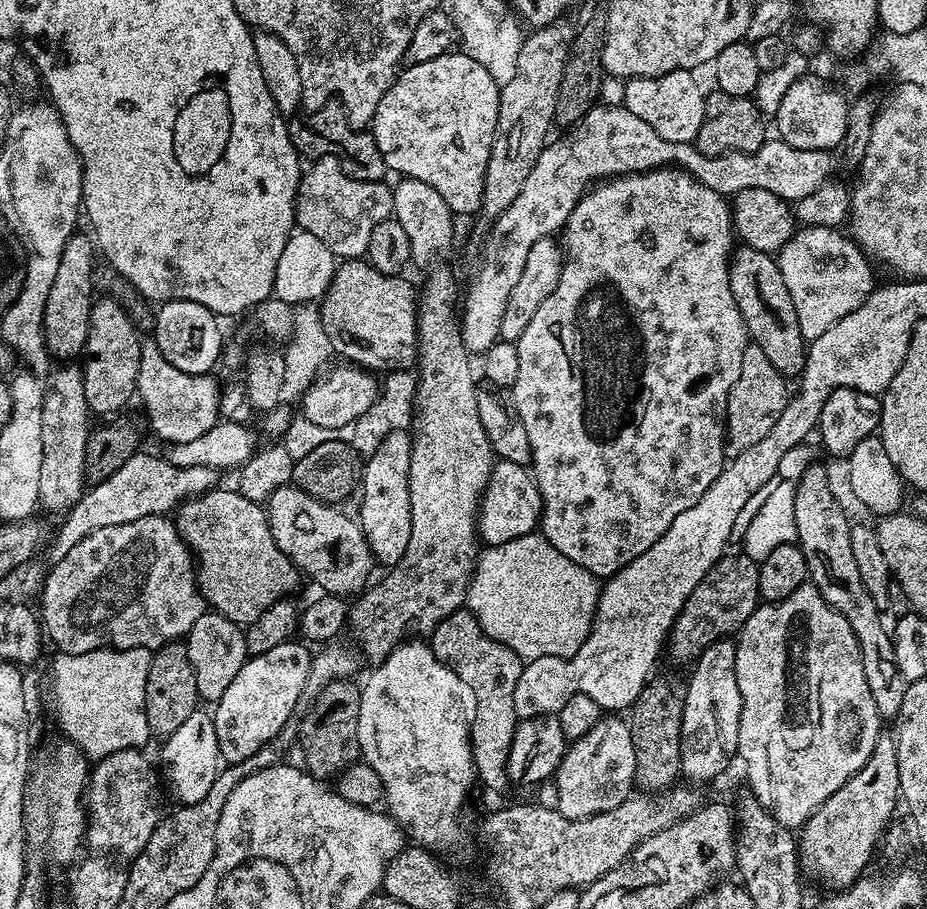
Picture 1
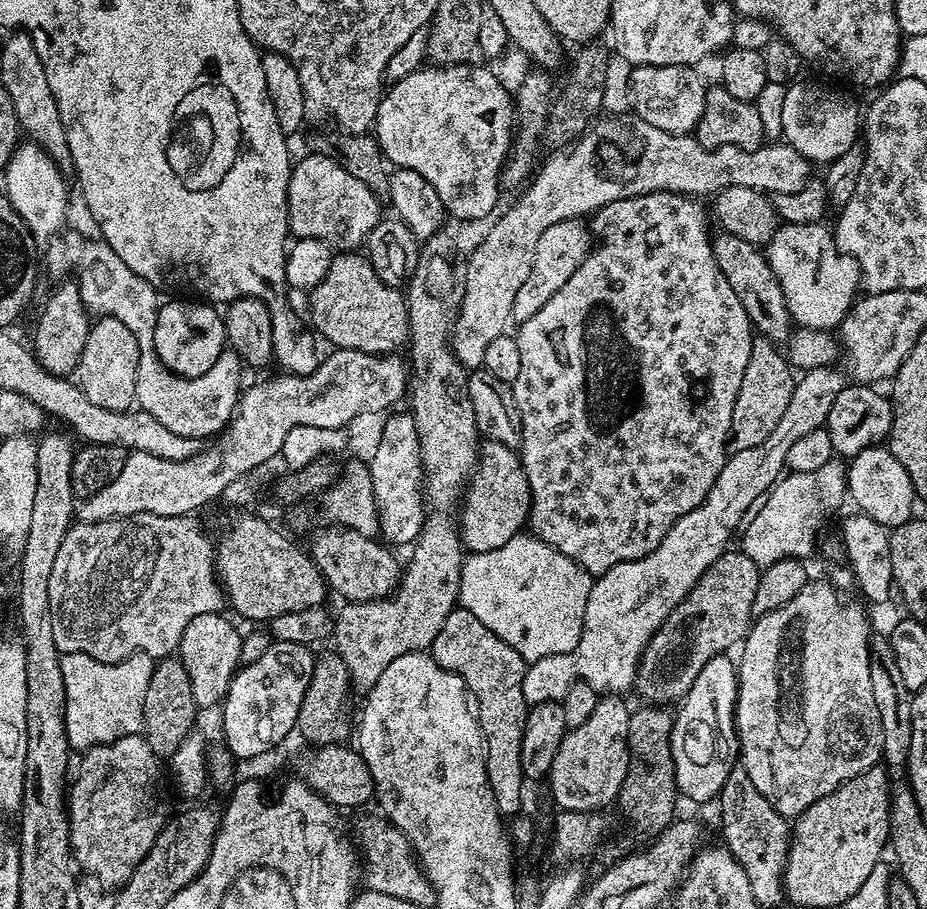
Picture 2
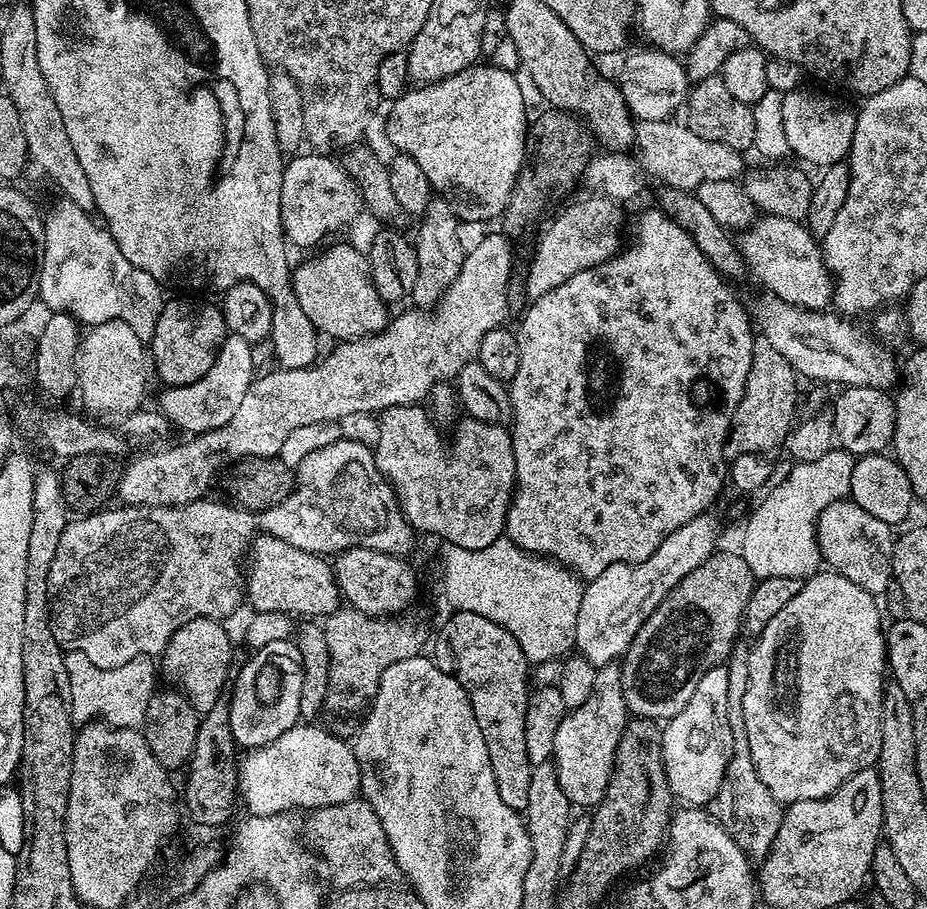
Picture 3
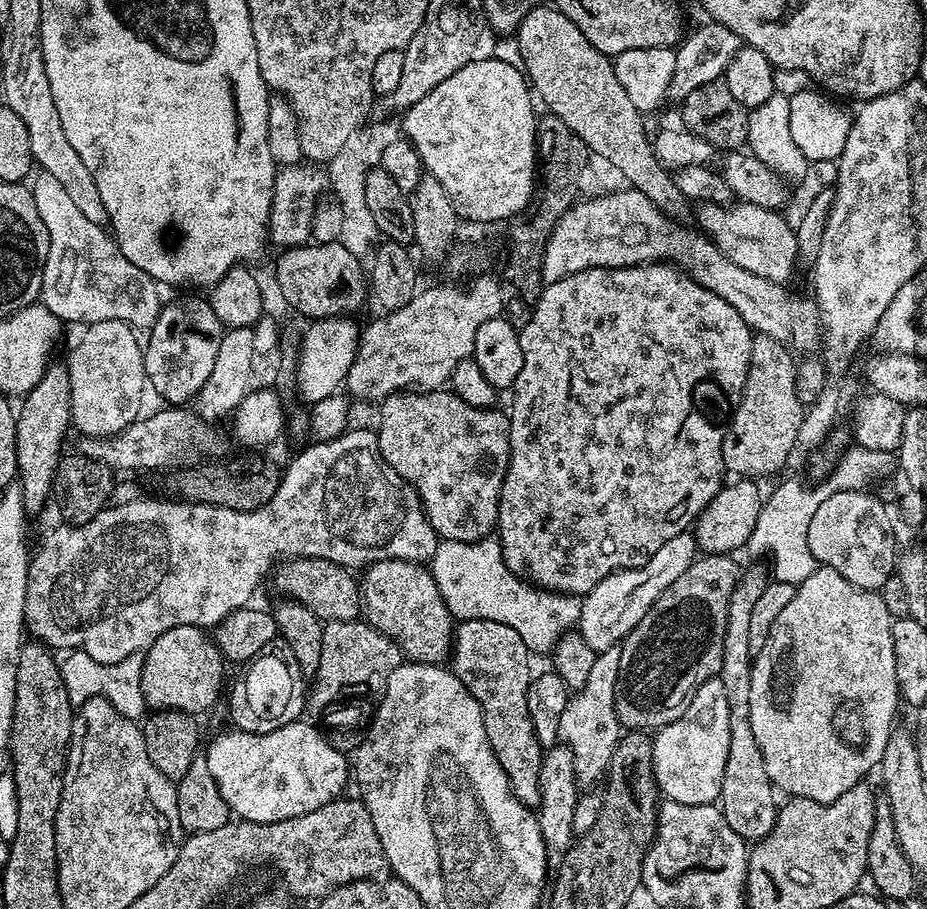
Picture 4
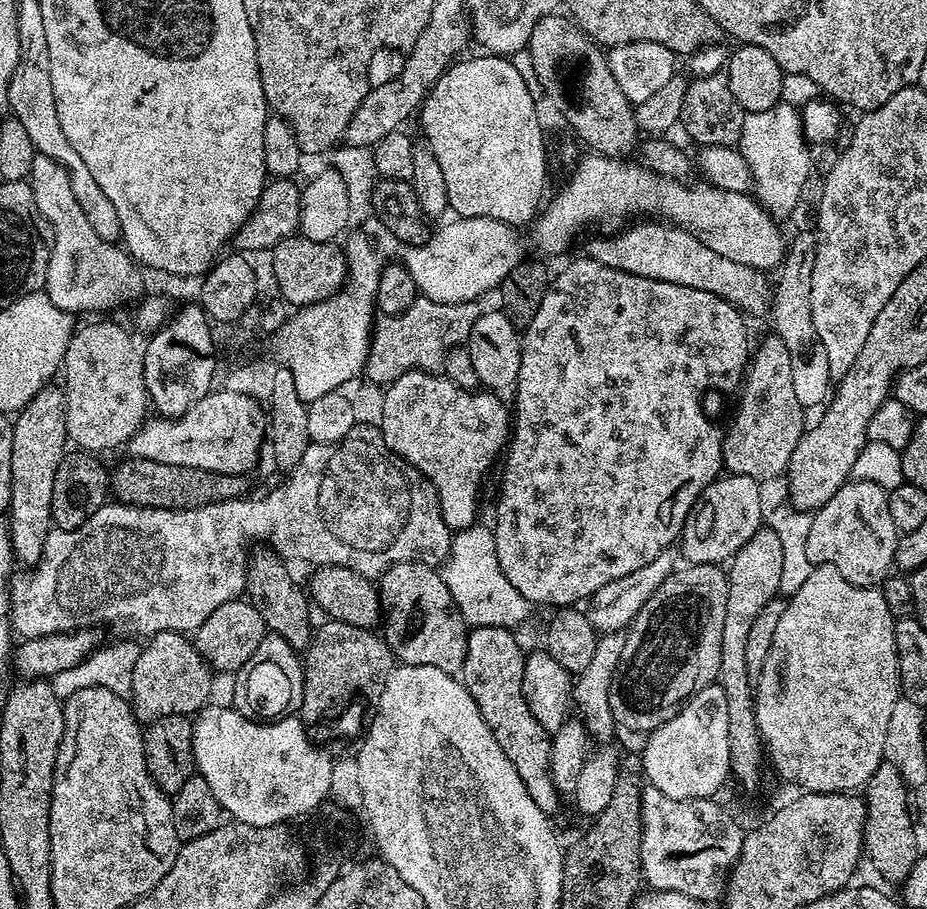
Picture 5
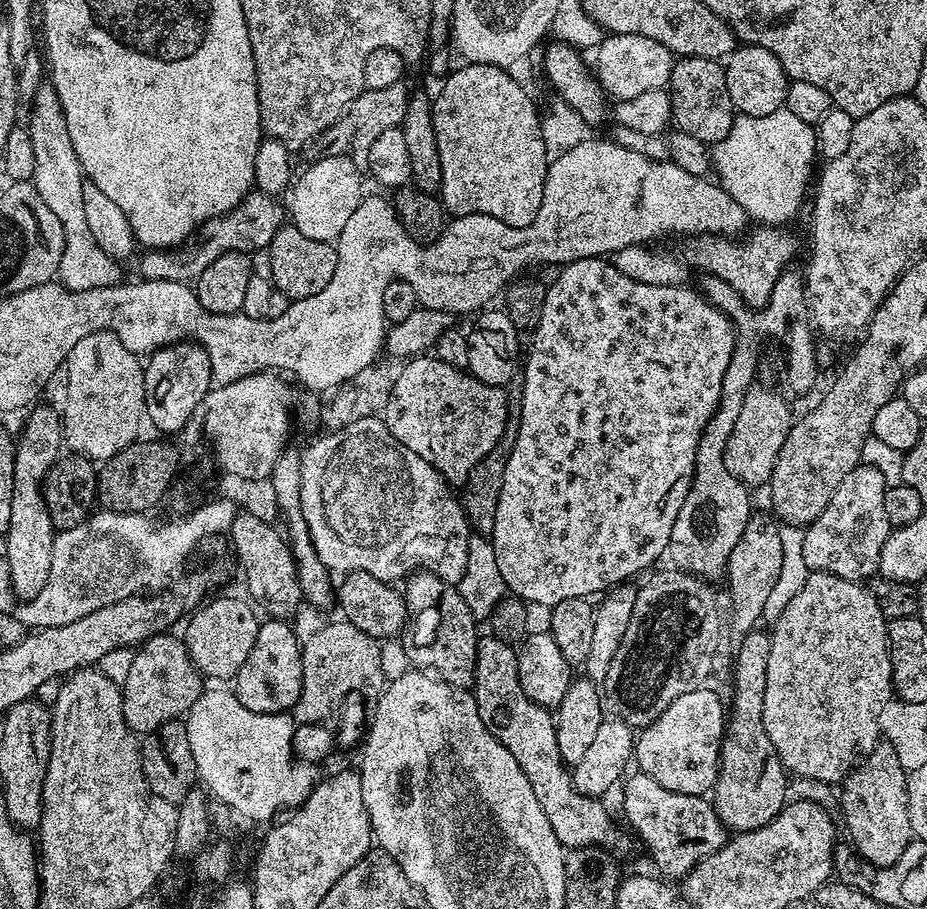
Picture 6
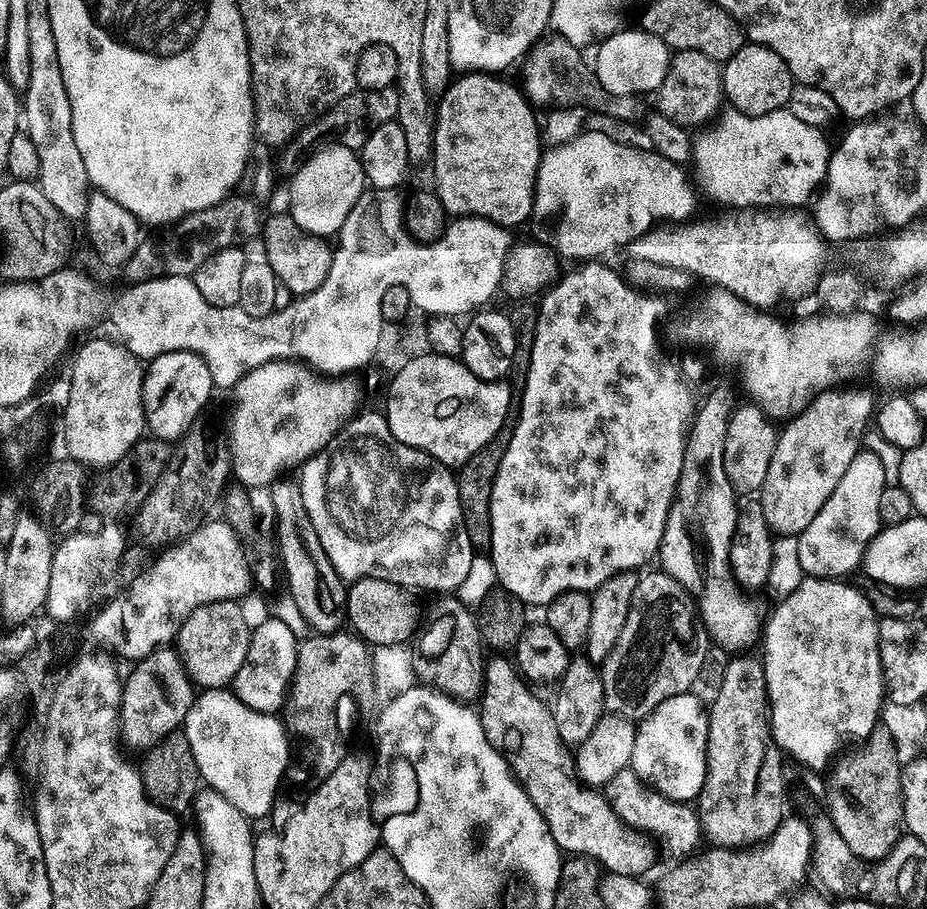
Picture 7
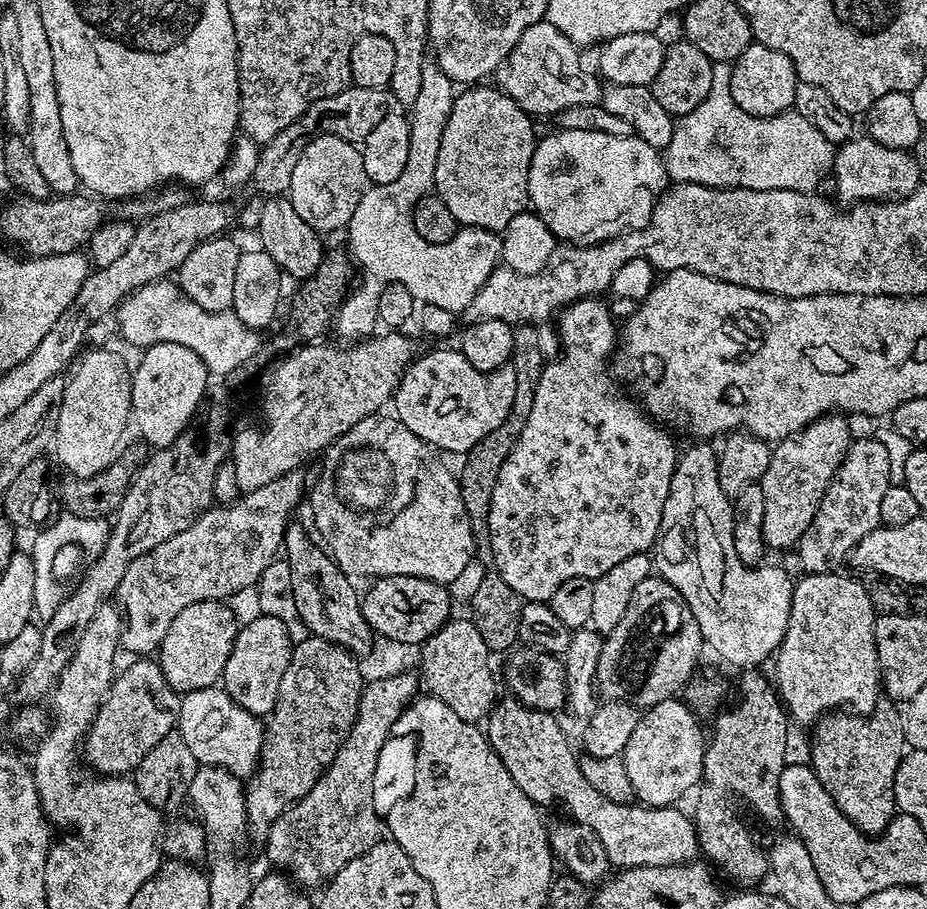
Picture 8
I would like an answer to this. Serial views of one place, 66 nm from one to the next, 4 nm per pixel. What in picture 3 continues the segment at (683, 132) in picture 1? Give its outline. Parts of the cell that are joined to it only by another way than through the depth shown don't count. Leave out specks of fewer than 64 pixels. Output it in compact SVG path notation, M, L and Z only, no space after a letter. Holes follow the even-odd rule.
M651 46L641 47L641 52L632 52L620 68L618 87L628 109L637 121L666 120L675 117L676 111L685 107L690 93L690 81L685 61L671 52L660 52Z

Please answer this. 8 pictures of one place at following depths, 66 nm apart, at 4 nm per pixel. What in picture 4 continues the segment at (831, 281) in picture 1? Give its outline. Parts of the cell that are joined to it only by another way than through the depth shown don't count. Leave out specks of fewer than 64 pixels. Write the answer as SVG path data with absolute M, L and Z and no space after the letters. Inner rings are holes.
M743 202L724 204L701 203L698 208L699 227L709 240L722 250L730 262L743 266L758 274L758 278L770 278L770 282L787 285L792 271L798 267L798 242L795 241L796 229L774 208L763 208Z

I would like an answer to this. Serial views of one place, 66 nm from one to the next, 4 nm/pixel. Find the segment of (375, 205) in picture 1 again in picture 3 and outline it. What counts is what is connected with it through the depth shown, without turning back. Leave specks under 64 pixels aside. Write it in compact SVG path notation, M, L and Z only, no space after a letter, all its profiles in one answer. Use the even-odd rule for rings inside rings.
M293 155L284 165L280 198L284 239L293 249L315 249L319 240L327 241L331 232L343 233L361 215L360 191L331 155L300 155Z

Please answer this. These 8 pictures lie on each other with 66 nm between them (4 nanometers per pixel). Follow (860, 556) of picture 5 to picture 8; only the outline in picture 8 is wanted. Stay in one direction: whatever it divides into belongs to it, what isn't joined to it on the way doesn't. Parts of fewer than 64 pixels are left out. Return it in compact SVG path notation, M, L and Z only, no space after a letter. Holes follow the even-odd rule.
M879 438L853 439L818 506L818 514L814 514L814 522L810 522L806 534L802 534L798 545L799 567L804 567L803 571L808 574L837 571L841 567L839 564L847 561L858 542L881 527L879 507L891 484L890 454L886 454L886 446L882 446Z

